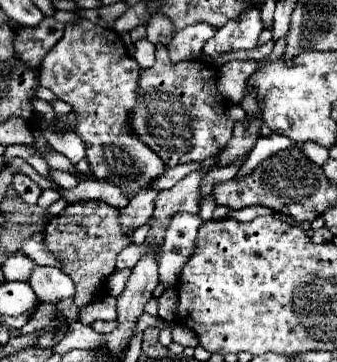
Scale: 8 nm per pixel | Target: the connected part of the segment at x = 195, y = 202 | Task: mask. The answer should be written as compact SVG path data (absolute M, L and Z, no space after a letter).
M197 169L183 177L175 187L161 191L157 201L155 201L155 213L151 221L151 231L147 235L147 243L159 245L163 241L165 227L175 211L187 211L187 213L199 213L201 209L201 195L199 195L199 185L201 179L207 175L205 169Z

